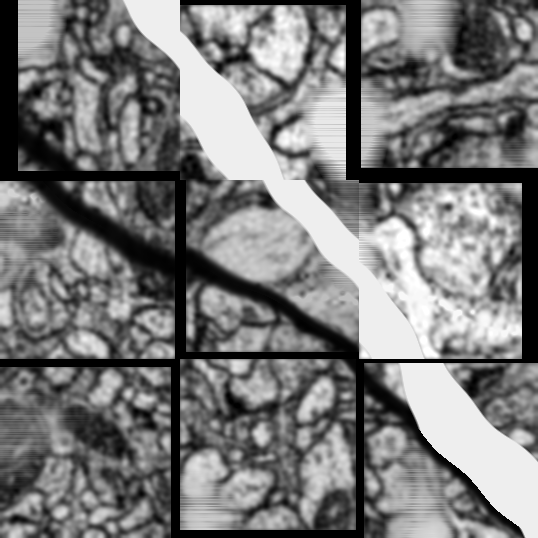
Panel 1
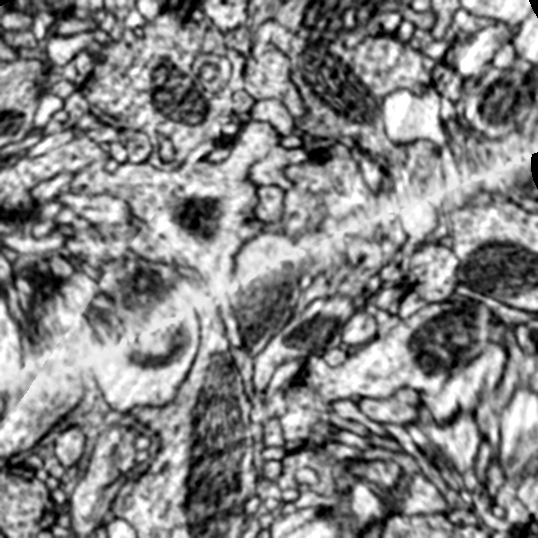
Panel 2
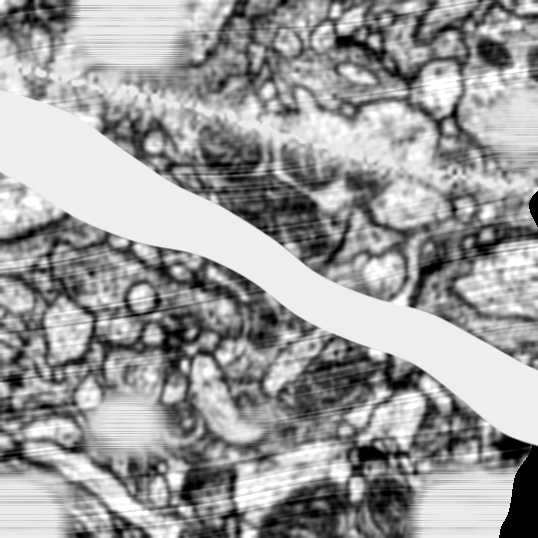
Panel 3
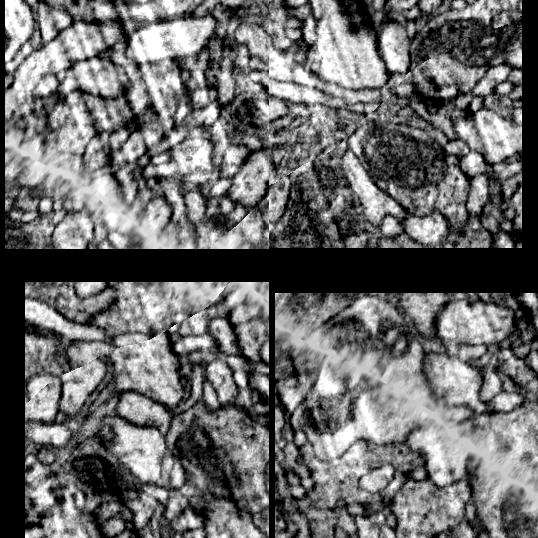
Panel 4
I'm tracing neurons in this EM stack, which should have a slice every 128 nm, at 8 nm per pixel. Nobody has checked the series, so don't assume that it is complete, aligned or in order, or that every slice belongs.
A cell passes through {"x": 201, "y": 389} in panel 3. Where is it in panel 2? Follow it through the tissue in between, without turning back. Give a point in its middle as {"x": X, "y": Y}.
{"x": 264, "y": 302}

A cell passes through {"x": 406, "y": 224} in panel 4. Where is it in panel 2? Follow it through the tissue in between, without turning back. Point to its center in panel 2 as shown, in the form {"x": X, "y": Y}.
{"x": 69, "y": 446}

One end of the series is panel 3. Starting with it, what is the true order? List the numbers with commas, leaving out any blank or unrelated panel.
3, 4, 1, 2

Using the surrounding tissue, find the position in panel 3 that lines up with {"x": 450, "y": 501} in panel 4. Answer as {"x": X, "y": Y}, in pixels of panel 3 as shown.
{"x": 445, "y": 57}

